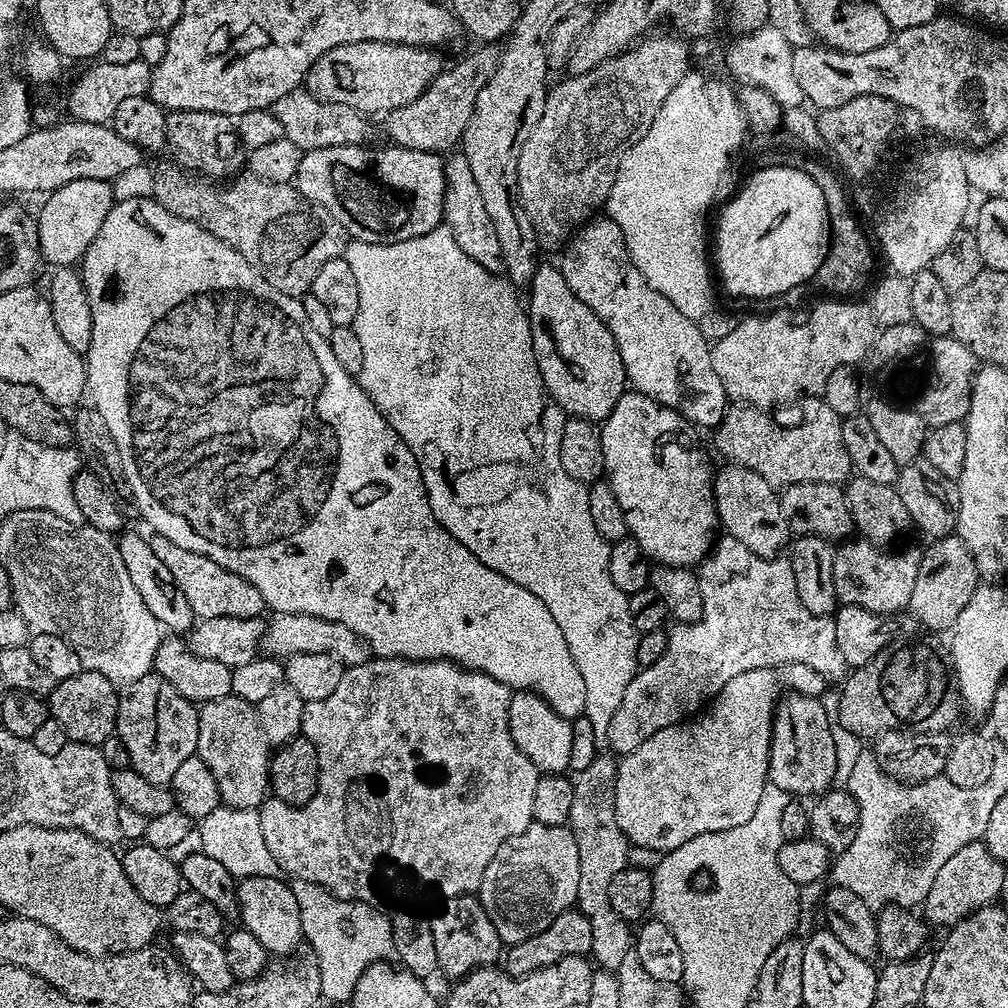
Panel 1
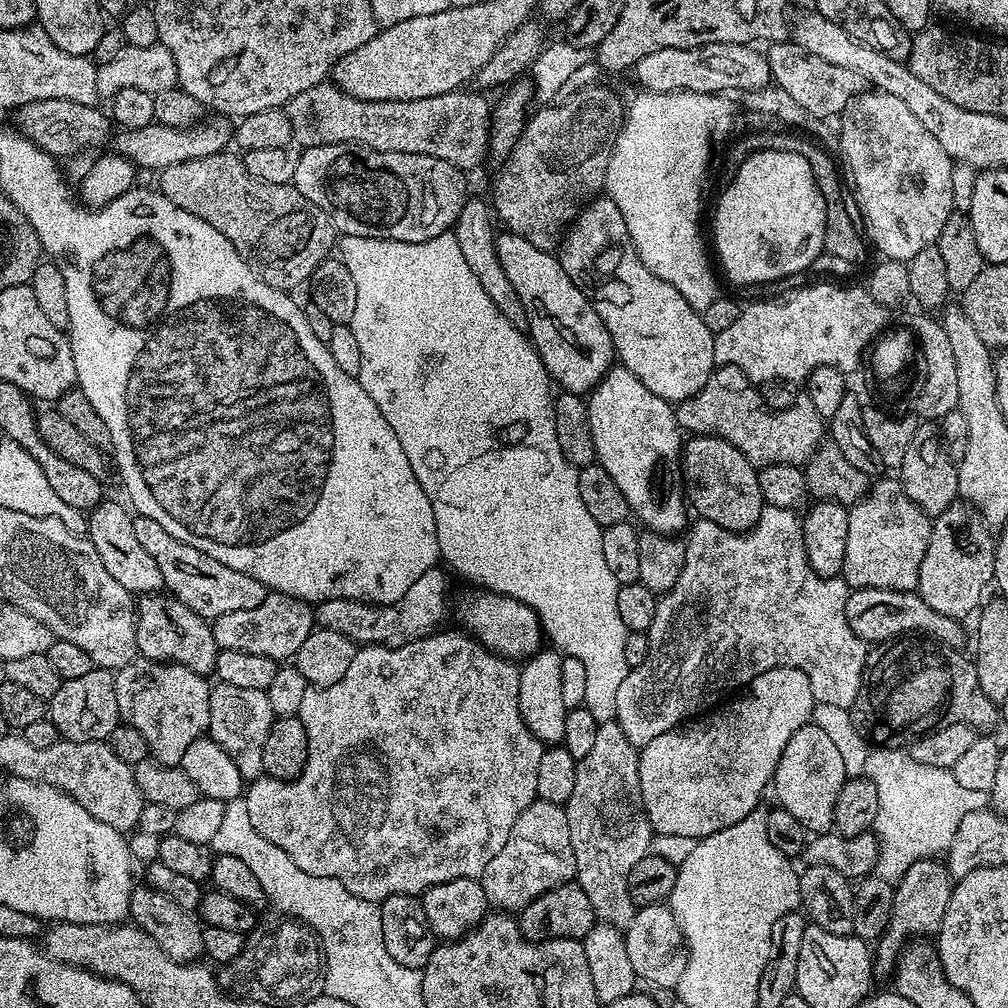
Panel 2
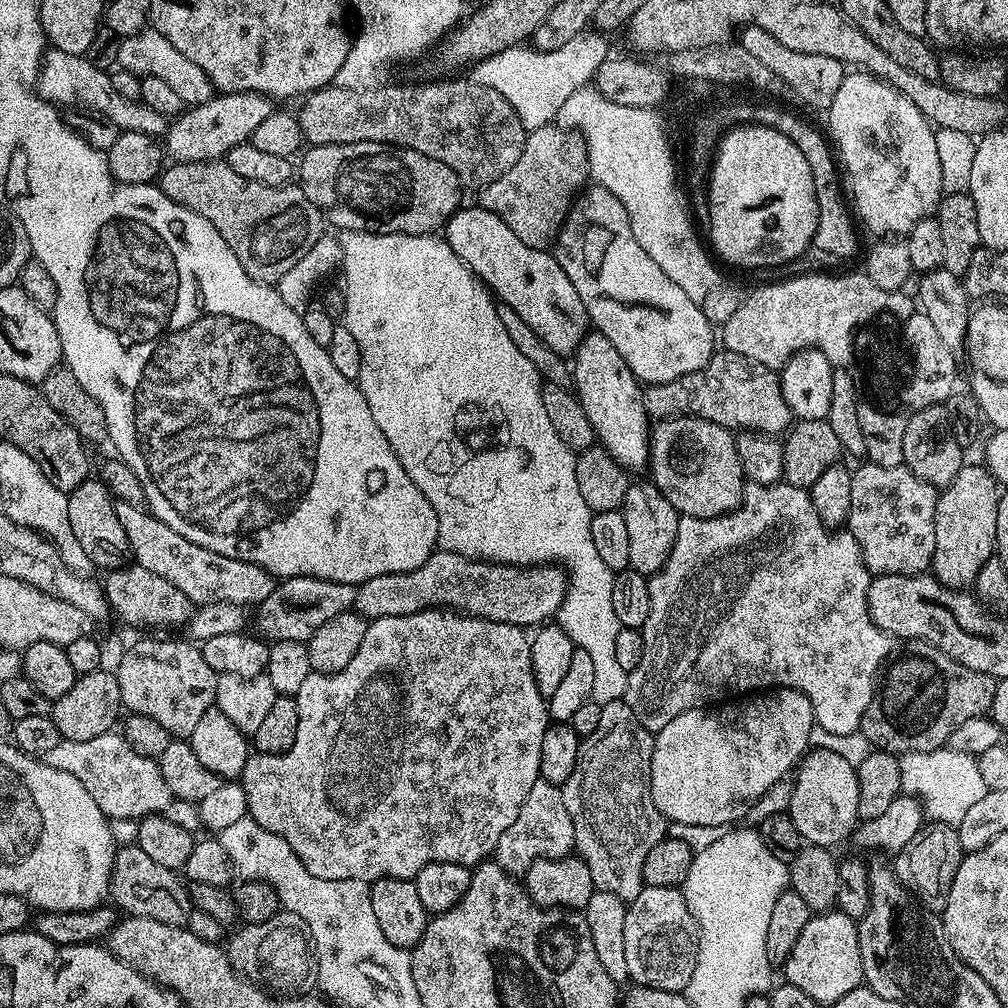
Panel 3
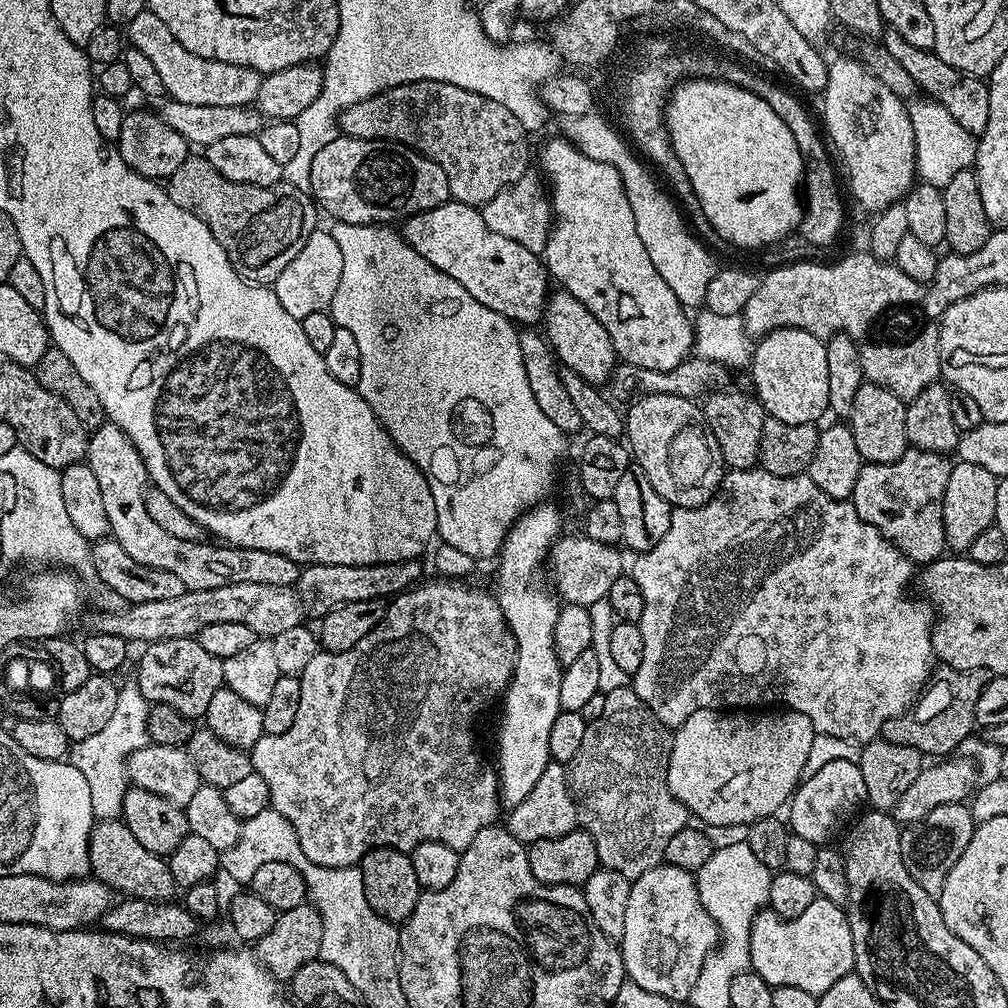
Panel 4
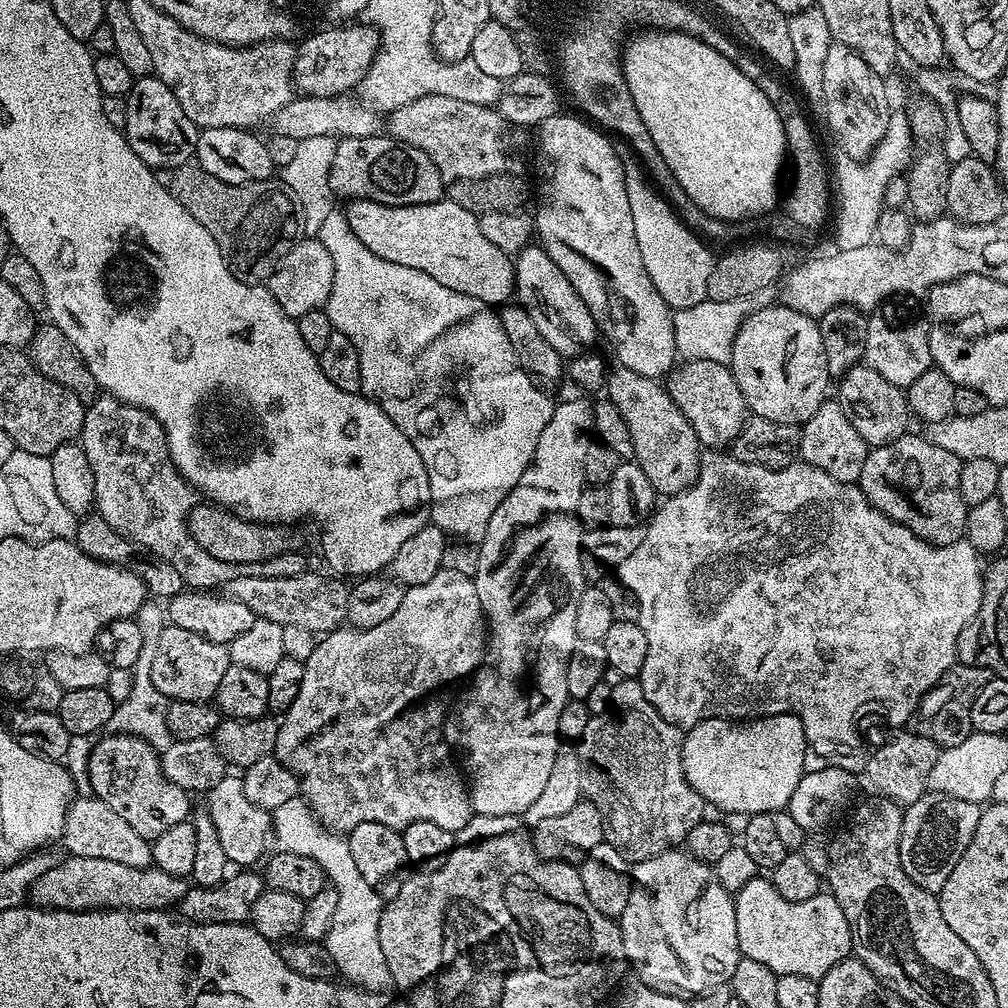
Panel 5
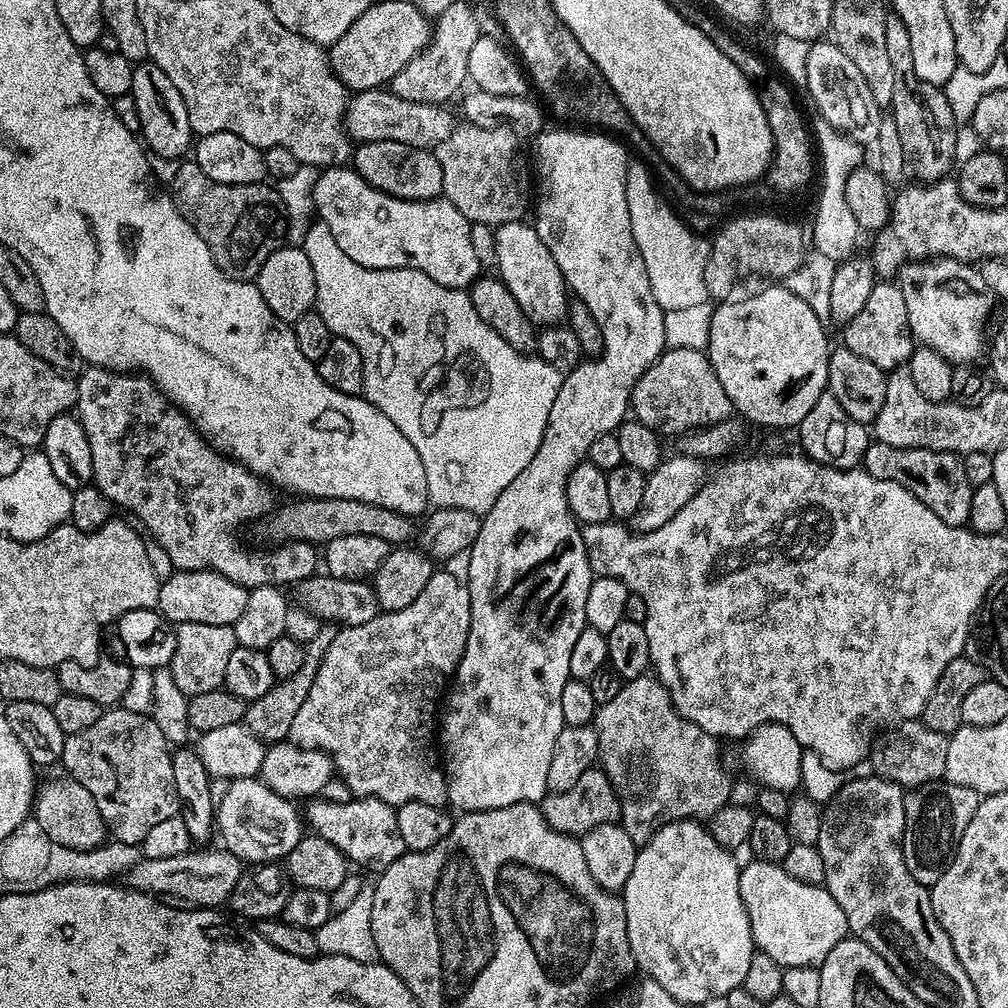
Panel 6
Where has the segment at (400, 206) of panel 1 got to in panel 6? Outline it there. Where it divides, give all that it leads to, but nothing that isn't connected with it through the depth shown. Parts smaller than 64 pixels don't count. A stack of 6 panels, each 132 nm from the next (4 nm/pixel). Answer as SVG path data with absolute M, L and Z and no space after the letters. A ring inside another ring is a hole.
M393 140L357 143L350 160L367 184L399 200L435 200L443 193L444 171L435 151L427 148L411 148Z

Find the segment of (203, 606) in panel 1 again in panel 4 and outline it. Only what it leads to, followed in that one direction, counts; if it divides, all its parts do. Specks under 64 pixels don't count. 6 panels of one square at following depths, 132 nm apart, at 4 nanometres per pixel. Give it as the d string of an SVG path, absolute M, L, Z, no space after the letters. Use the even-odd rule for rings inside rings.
M105 422L89 435L86 463L90 470L94 470L98 487L102 489L102 503L111 539L118 541L134 562L142 562L142 566L154 566L158 570L170 570L170 574L184 583L187 591L212 590L214 586L230 586L234 582L262 582L262 586L290 588L300 577L301 565L282 554L270 554L270 550L233 548L166 534L166 530L162 530L162 526L146 514L144 489L150 484L148 471L138 450L117 424Z

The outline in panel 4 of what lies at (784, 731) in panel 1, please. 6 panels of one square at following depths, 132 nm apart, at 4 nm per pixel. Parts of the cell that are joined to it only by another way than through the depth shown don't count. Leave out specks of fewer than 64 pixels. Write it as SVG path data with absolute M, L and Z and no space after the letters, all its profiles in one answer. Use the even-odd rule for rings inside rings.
M856 760L826 762L822 770L805 775L801 779L787 805L786 820L793 833L806 838L807 842L824 846L832 842L836 831L838 836L841 829L861 811L860 803L863 805L867 799L866 781L862 779L862 770Z

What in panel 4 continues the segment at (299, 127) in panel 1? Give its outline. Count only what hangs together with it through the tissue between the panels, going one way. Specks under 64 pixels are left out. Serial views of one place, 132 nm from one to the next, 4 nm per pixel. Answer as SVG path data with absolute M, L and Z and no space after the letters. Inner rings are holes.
M419 80L413 84L403 84L387 88L362 102L354 102L338 117L338 128L343 135L359 140L387 140L412 148L418 154L438 162L446 170L446 182L450 182L450 197L459 204L469 204L472 208L483 208L490 198L497 196L503 188L518 182L518 178L529 175L528 140L529 133L524 131L522 122L506 110L494 98L482 98L462 86L450 86L450 82Z

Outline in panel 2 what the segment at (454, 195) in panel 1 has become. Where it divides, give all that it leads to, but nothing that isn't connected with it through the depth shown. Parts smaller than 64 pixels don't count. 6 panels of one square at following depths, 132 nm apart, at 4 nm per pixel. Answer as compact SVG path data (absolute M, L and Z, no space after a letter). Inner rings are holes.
M468 199L462 206L462 214L458 214L454 225L454 234L458 238L458 247L462 250L462 255L465 256L470 270L474 270L478 282L482 282L482 290L486 290L486 294L494 302L494 306L498 306L501 314L515 328L527 329L528 319L526 318L526 310L522 310L522 298L518 298L518 290L514 290L510 278L506 278L506 270L502 268L502 262L499 261L498 250L496 249L498 228L494 223L494 212L489 201L487 199Z

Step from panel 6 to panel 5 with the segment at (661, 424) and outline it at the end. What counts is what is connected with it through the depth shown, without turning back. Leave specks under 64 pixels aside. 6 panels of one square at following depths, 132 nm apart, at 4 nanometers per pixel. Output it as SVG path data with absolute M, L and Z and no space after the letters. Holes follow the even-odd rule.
M694 360L681 363L667 377L666 387L670 398L674 398L674 406L678 406L686 422L694 426L694 434L698 434L705 449L727 449L734 438L738 438L749 418L748 403L746 398L742 398L742 390L738 390L738 382L734 382L734 374L728 364Z

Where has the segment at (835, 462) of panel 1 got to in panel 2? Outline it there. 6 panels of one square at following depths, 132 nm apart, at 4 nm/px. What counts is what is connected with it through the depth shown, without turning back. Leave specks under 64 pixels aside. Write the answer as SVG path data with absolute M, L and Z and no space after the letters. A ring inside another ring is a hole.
M724 370L713 371L706 386L702 386L698 394L675 405L676 421L680 423L681 429L688 434L722 438L730 442L730 446L742 450L749 462L757 466L807 464L826 436L826 421L820 417L818 410L814 410L814 402L810 402L806 394L800 394L789 408L768 413L763 398L756 393L759 391L752 386L740 388L740 384L742 380L739 375Z

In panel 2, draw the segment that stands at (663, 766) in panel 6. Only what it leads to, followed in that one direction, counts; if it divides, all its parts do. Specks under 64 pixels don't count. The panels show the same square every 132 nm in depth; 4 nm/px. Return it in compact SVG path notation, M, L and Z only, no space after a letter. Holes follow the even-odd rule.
M610 719L600 725L598 739L594 747L587 752L576 765L574 774L574 790L566 805L568 821L570 822L570 842L574 846L574 862L576 863L575 883L590 898L590 906L594 906L597 921L609 924L621 930L628 928L634 922L637 904L628 893L630 870L646 855L649 855L654 839L652 824L644 812L640 783L638 782L638 766L640 753L638 749L622 734L622 726Z

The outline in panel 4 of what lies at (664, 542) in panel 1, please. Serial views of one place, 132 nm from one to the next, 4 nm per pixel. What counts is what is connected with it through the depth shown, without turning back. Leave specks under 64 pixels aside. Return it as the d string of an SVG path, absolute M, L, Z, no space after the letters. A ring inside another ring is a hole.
M556 291L546 301L542 328L557 361L574 374L586 378L586 382L597 386L607 385L609 376L617 366L618 353L614 342L610 342L606 326L602 326L602 322L598 322L598 318L594 318L594 314L590 314L590 310L586 310L586 306L582 306L582 302L574 298L574 294Z

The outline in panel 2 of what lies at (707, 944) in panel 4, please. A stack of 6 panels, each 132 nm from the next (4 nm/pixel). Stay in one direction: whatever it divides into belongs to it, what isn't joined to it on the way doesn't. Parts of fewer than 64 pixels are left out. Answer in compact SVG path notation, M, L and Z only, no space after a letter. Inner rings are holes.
M667 903L637 907L634 922L630 922L630 926L623 929L623 934L626 954L630 958L630 966L634 966L634 974L643 983L645 980L656 988L675 989L688 965L688 946Z

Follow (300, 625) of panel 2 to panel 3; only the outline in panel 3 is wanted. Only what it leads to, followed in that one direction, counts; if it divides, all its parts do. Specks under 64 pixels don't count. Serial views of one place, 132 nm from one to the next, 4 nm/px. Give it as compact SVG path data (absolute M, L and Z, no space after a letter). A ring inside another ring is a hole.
M289 576L281 579L270 594L255 609L256 628L263 639L269 642L278 640L303 640L307 642L318 630L338 614L349 611L356 602L357 585L346 582L330 582L313 576Z

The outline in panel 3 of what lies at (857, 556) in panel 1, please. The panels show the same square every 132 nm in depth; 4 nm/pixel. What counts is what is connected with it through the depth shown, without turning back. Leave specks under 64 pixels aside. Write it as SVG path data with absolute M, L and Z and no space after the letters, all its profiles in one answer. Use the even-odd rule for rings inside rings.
M867 462L861 464L860 469L852 472L850 514L846 528L854 534L862 550L862 562L873 576L886 574L919 576L927 573L934 558L934 510L938 490L930 482L915 476L903 464L898 466L878 466Z

